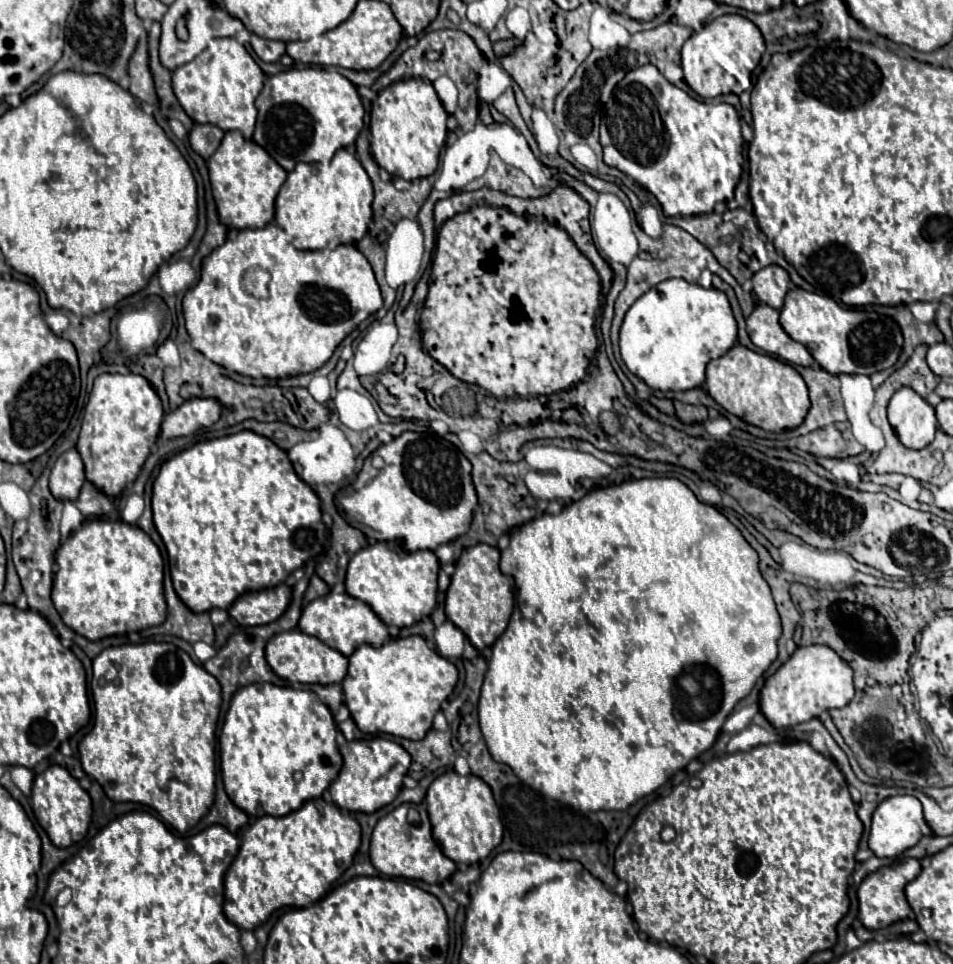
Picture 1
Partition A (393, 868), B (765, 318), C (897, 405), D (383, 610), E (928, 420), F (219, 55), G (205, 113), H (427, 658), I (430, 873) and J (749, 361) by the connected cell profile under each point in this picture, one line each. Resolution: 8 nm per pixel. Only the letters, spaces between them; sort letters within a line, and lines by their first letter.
A I
B
C E
D
F G
H
J

